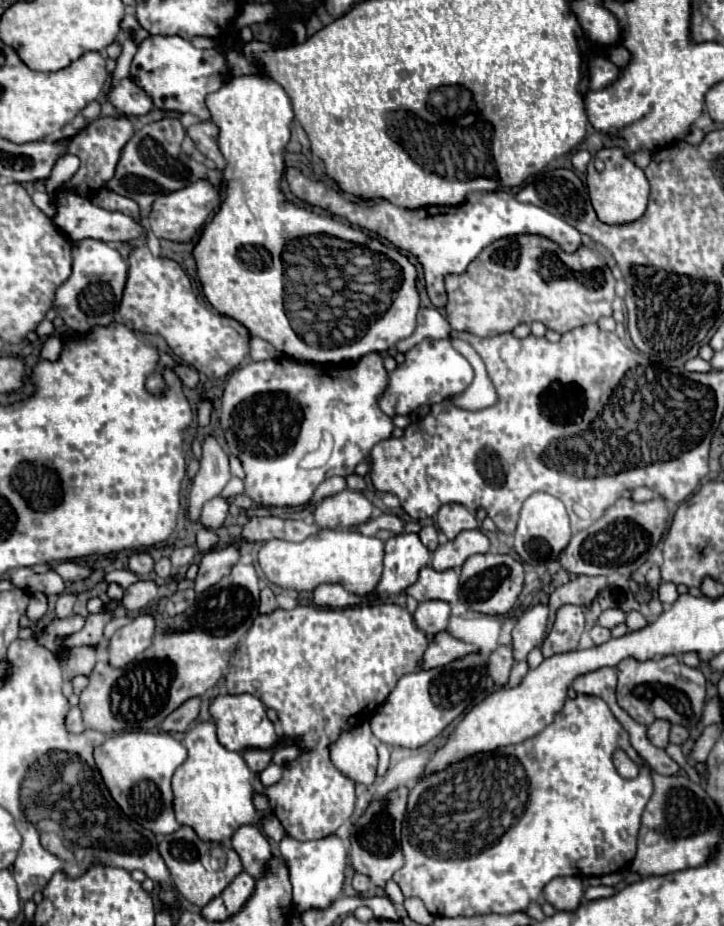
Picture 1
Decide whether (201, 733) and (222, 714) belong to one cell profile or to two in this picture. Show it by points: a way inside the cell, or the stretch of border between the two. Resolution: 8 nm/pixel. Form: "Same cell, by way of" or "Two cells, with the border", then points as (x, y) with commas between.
Two cells, with the border (209, 718), (216, 725), (219, 743), (231, 751), (242, 753)

